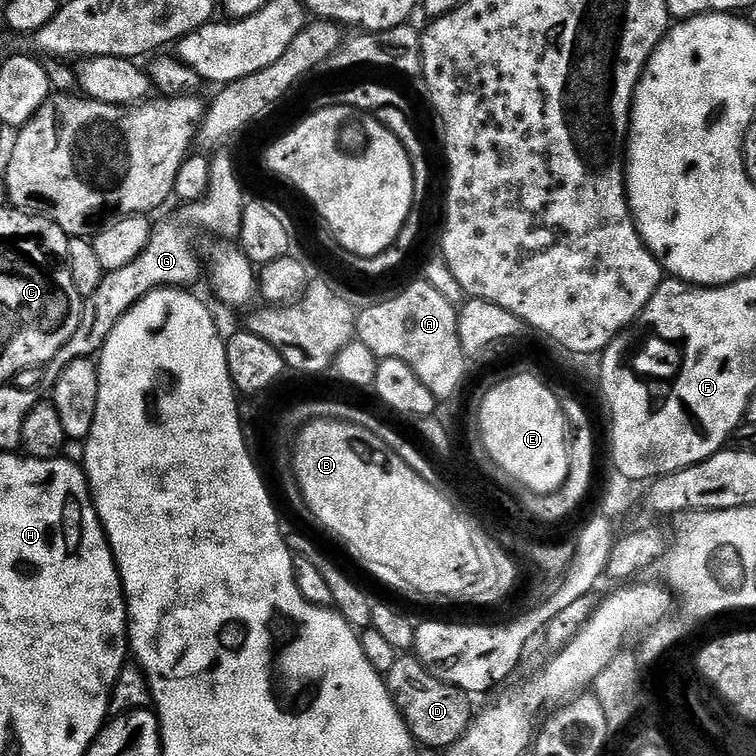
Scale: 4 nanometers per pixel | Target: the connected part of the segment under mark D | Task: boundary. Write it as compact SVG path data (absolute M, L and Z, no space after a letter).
M404 654L386 672L388 690L398 710L404 715L417 745L447 750L472 723L474 707L468 693L434 677L419 663L415 655Z

